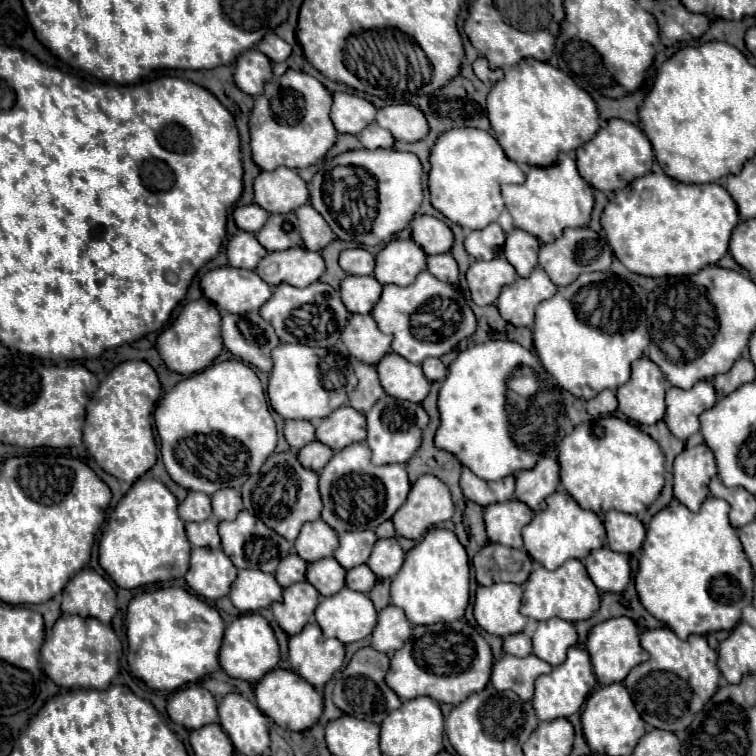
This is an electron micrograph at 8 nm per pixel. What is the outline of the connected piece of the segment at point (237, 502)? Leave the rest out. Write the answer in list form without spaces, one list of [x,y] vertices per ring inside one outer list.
[[[220,489],[212,495],[210,501],[216,521],[232,521],[242,511],[242,497],[234,489]]]

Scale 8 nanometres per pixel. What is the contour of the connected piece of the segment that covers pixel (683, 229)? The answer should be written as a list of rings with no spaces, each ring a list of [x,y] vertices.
[[[646,173],[616,191],[602,213],[602,229],[618,261],[646,277],[682,277],[718,263],[736,223],[736,203],[718,183],[684,185],[658,173]]]

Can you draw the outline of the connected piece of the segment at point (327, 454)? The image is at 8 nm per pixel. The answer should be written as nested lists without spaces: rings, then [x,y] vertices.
[[[312,441],[308,443],[304,449],[298,451],[298,461],[306,467],[306,469],[312,469],[312,471],[320,471],[324,469],[324,465],[332,459],[332,449],[328,449],[324,443],[320,441]]]

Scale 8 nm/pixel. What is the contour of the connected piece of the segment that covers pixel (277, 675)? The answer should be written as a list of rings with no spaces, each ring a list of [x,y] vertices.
[[[274,669],[266,673],[256,685],[254,695],[260,711],[270,717],[278,727],[288,731],[306,731],[316,725],[316,721],[322,715],[322,695],[308,685],[302,677],[296,677],[296,673],[288,669]]]

